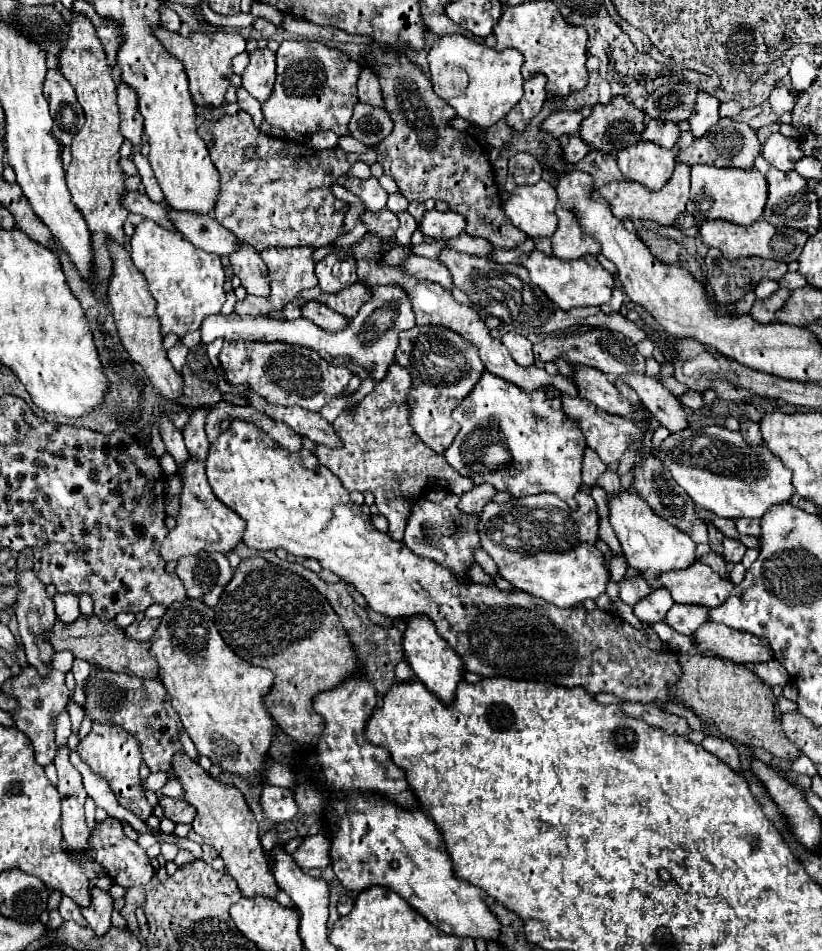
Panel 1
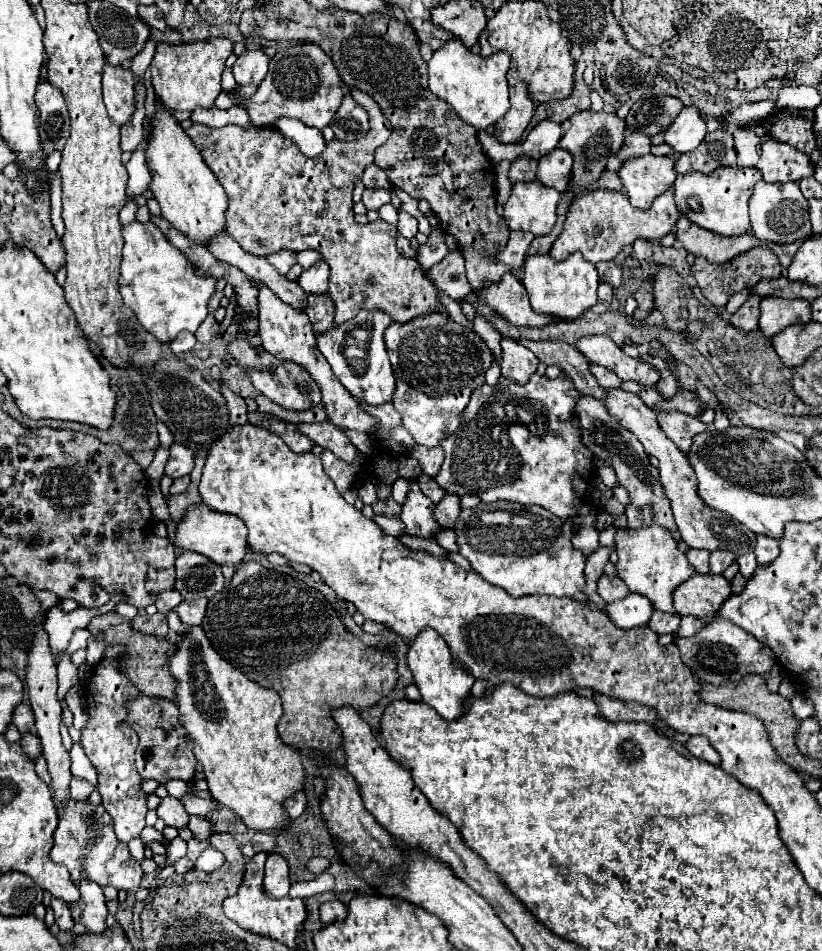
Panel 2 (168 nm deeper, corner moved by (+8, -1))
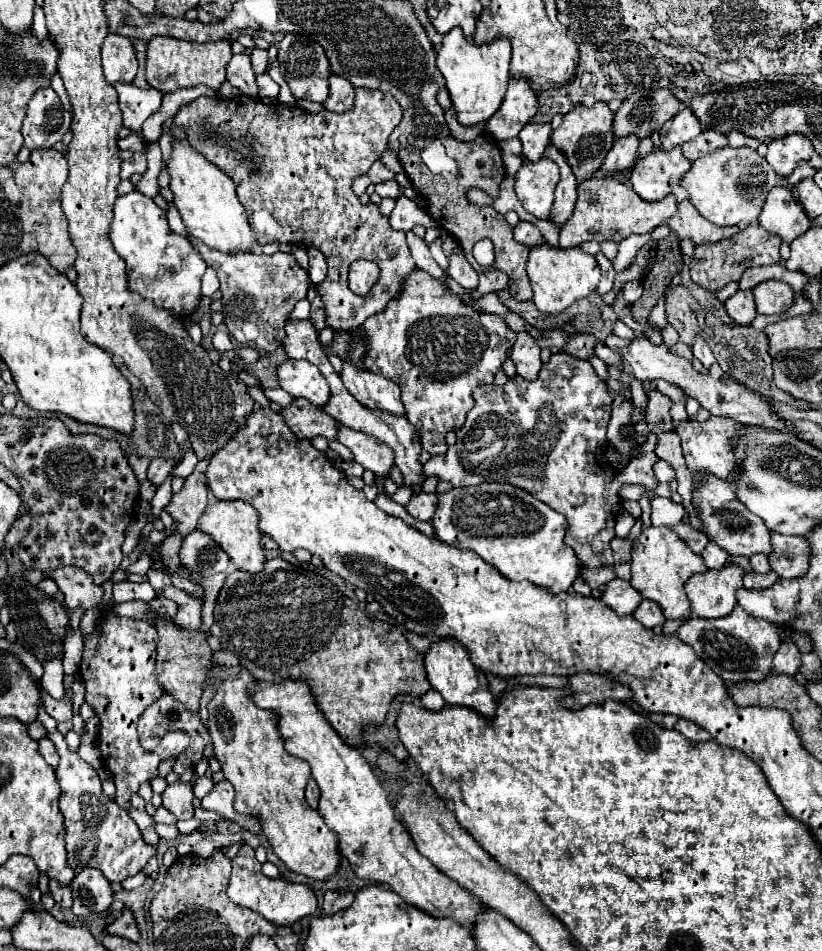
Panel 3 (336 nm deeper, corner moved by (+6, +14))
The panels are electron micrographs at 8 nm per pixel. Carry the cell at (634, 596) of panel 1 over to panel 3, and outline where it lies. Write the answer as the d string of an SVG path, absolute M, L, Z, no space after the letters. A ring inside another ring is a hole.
M601 567L601 569L581 569L585 581L589 583L591 589L601 589L603 585L607 585L609 581L615 579L615 567Z

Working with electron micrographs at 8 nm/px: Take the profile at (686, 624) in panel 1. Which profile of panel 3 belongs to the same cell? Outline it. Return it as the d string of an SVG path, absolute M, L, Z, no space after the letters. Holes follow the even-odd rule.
M649 599L641 601L641 605L639 605L639 609L635 609L633 617L637 621L641 621L645 627L655 627L655 625L663 625L665 623L663 609L655 601L649 601Z

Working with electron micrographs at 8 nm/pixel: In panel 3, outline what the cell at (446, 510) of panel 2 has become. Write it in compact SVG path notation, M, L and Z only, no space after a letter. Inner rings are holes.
M419 493L419 497L411 497L411 501L405 507L415 519L431 521L431 517L437 511L437 497L435 493Z

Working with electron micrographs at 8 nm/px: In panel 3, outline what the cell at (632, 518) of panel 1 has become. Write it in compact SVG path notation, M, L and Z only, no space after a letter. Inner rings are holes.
M645 527L641 531L641 535L637 537L633 551L631 551L631 585L635 585L635 589L639 589L639 593L645 599L651 599L655 603L659 603L663 607L663 613L667 619L689 619L691 611L689 611L689 601L685 595L685 581L695 575L695 573L703 573L707 569L707 565L703 563L701 555L695 555L685 541L681 541L671 527Z

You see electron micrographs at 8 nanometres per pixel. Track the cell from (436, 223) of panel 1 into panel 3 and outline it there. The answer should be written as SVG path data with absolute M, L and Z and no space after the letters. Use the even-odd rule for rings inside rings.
M399 197L393 213L389 215L391 227L397 231L411 231L415 225L422 225L425 228L436 227L435 220L427 213L427 210L421 209L413 199Z

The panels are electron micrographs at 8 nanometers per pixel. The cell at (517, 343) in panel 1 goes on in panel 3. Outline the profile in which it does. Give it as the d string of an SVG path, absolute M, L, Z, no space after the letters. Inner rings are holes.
M519 333L517 341L511 349L511 359L517 367L517 373L529 381L533 381L541 369L541 359L539 359L539 345L529 333Z

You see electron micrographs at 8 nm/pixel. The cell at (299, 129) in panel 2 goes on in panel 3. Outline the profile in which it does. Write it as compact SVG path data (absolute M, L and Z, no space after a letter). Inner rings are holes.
M257 75L257 81L259 81L259 95L261 97L267 97L267 99L277 99L279 97L279 85L267 75Z

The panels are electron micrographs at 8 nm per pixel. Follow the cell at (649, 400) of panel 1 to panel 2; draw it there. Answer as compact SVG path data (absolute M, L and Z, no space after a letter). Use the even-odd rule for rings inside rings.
M659 412L657 414L659 426L665 432L665 436L687 456L691 442L697 434L705 432L707 426L693 416L687 416L683 412Z

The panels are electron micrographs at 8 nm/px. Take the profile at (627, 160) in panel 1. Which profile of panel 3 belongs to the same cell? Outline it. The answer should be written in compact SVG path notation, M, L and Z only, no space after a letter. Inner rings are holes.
M675 147L671 151L653 149L635 161L629 181L641 199L659 201L665 195L673 193L673 187L679 185L683 173L689 167L691 161L683 157L681 147Z

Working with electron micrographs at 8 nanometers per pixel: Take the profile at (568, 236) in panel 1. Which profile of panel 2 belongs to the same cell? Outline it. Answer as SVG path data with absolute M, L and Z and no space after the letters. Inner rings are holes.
M673 188L661 194L649 210L637 210L629 204L623 192L613 190L591 190L583 196L577 196L567 212L567 220L563 224L563 232L555 240L551 248L551 258L565 260L573 252L581 252L587 262L615 260L623 246L633 244L637 238L645 240L661 240L669 232L675 230L675 222L679 218L679 210L673 200Z

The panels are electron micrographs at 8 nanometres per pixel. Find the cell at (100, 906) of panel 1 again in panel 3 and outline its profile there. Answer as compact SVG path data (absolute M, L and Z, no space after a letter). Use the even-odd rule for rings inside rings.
M83 869L71 881L73 889L73 907L71 911L79 917L91 913L103 913L113 901L113 891L109 881L99 873L99 869Z

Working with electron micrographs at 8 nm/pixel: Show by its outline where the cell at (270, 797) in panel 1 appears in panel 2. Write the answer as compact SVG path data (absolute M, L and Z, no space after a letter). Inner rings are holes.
M297 792L295 796L291 796L287 802L285 802L285 808L287 808L287 812L289 812L289 816L295 820L295 818L299 818L303 812L305 812L305 808L307 808L307 796L305 796L305 792Z

